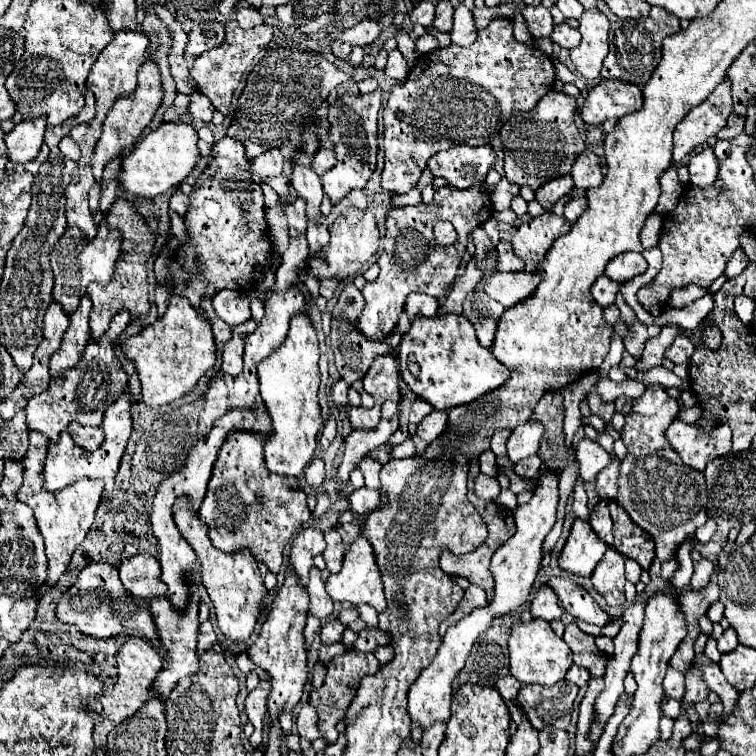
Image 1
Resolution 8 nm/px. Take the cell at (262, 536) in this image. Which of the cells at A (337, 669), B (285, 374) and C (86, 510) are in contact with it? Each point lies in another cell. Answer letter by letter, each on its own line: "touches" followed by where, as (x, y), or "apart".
A: apart
B: touches (269, 469)
C: apart

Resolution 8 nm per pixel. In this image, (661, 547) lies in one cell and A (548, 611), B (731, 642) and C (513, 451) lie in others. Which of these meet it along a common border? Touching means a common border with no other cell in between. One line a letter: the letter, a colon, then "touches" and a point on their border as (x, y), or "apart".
A: apart
B: apart
C: apart

